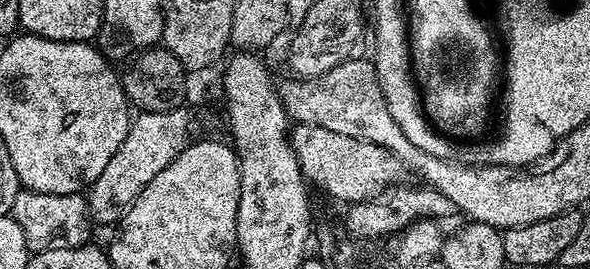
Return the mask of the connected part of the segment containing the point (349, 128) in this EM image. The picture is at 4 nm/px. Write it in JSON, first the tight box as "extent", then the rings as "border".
{"extent":[280,57,542,229],"border":[[[361,57],[347,59],[346,62],[336,65],[328,73],[318,76],[317,79],[307,79],[305,81],[294,77],[286,88],[282,87],[280,96],[283,106],[286,107],[286,114],[295,124],[311,123],[314,126],[323,126],[324,129],[332,129],[334,133],[340,133],[347,137],[359,138],[360,141],[374,142],[384,149],[390,150],[403,160],[407,168],[419,171],[423,175],[425,182],[432,185],[440,193],[444,193],[444,197],[452,197],[456,201],[460,201],[460,207],[466,210],[466,219],[476,223],[487,223],[497,228],[505,229],[508,227],[523,227],[529,223],[534,223],[534,217],[540,215],[536,211],[540,211],[542,205],[540,203],[540,189],[536,189],[534,185],[526,185],[524,179],[512,179],[514,167],[476,167],[466,165],[457,167],[454,159],[441,159],[440,157],[432,157],[428,153],[424,153],[420,149],[416,149],[416,145],[412,145],[412,141],[408,141],[408,137],[404,137],[404,129],[400,129],[400,125],[396,125],[396,120],[392,118],[392,113],[388,113],[388,105],[386,104],[386,96],[379,90],[380,84],[377,75],[374,74],[373,62],[366,63]]]}

